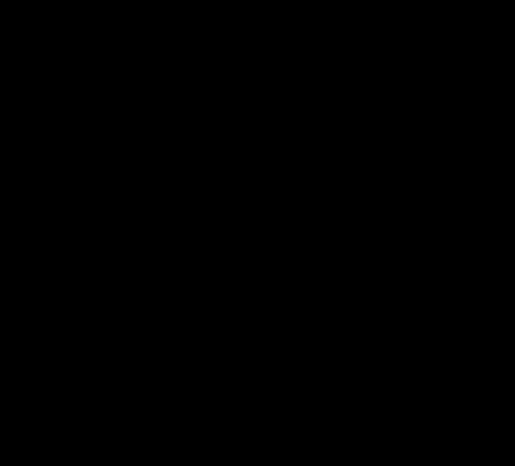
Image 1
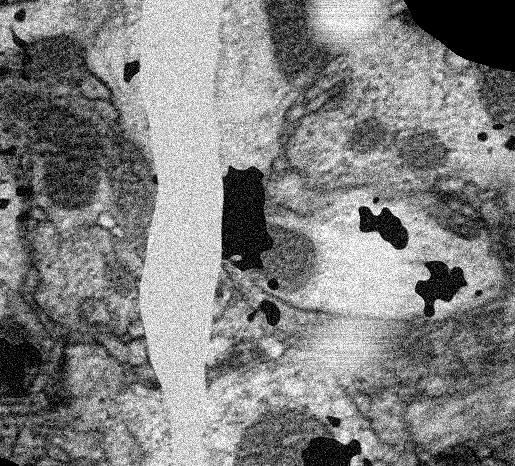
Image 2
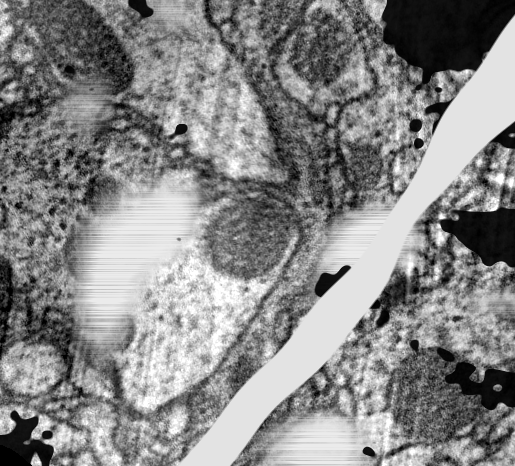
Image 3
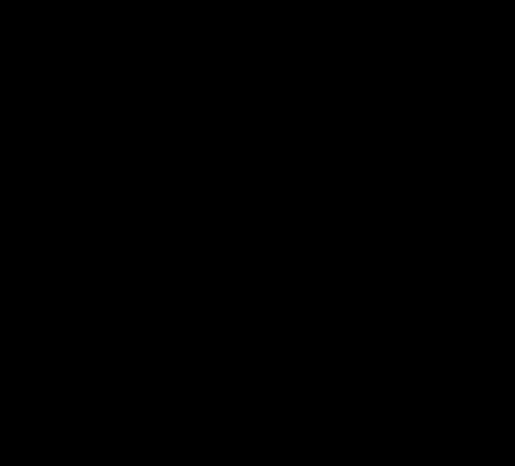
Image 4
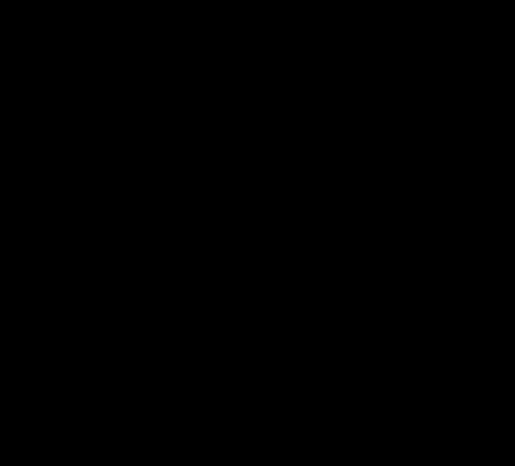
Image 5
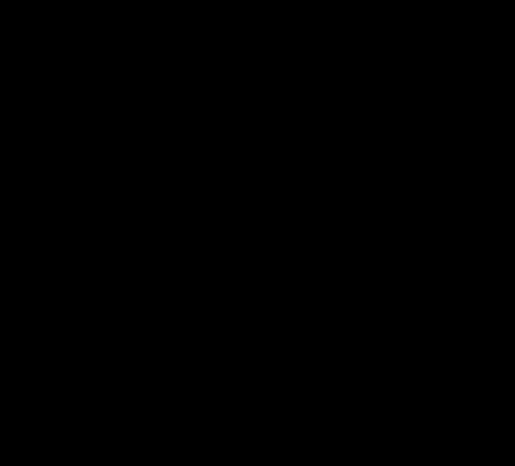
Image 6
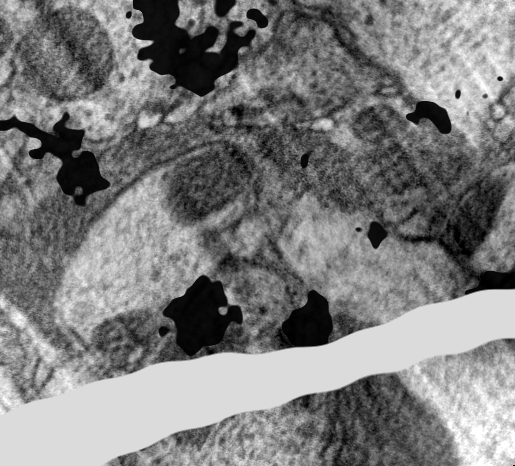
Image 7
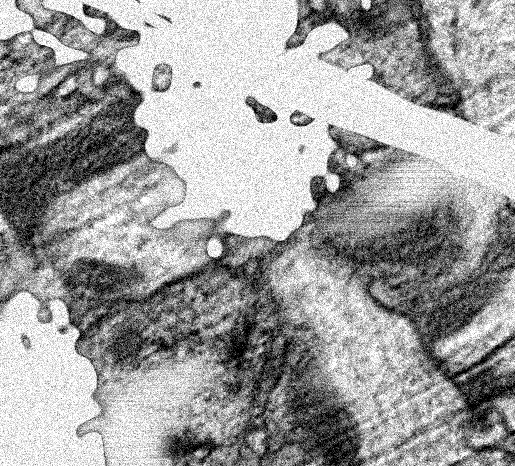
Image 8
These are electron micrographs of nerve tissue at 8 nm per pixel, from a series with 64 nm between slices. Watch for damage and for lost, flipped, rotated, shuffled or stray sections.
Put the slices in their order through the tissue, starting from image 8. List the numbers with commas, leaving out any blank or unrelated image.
8, 7, 2, 3

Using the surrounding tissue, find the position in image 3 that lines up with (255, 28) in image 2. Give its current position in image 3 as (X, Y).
(120, 27)

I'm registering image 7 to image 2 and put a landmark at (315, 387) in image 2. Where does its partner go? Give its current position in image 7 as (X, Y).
(90, 119)

